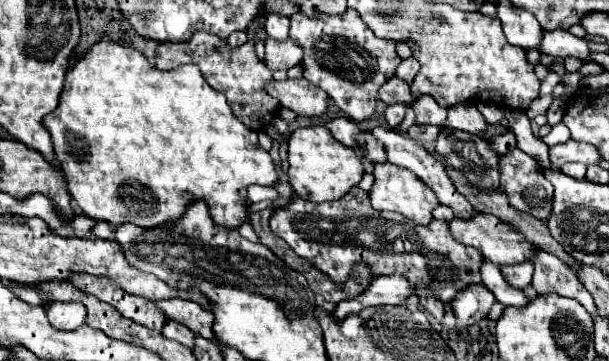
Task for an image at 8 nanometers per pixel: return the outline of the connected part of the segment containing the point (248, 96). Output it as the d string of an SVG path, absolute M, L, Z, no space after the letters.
M195 32L191 36L189 42L163 42L157 46L157 54L155 54L155 66L159 70L171 70L177 64L197 64L203 72L203 76L209 80L209 84L213 88L217 88L217 92L223 92L227 96L229 106L233 108L235 116L249 126L255 132L265 130L267 126L271 126L271 122L275 120L277 112L279 112L279 104L277 100L273 100L265 90L265 82L269 82L273 78L271 70L257 58L255 54L255 38L249 40L243 46L231 48L227 44L227 40L221 40L219 36L213 36L209 32Z

